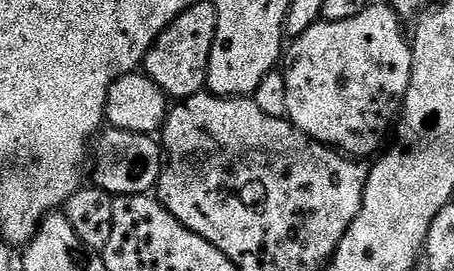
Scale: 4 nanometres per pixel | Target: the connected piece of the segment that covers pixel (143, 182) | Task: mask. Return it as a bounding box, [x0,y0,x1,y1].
[92,128,164,196]

